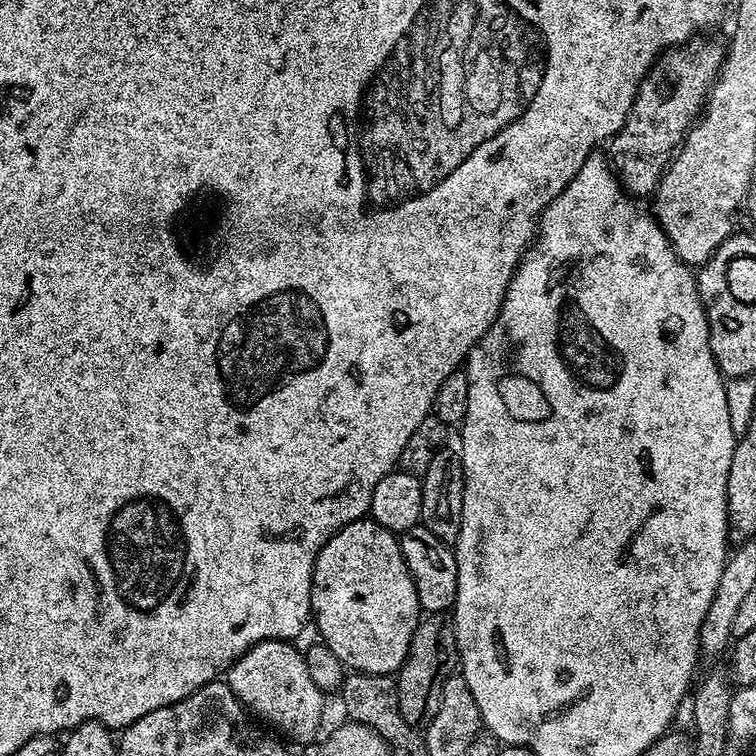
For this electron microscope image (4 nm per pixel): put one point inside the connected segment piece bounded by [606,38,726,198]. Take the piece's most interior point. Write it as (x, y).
(668, 102)

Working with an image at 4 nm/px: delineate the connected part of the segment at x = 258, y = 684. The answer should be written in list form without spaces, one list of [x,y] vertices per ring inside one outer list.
[[[263,640],[231,664],[226,672],[226,682],[249,713],[281,728],[290,739],[297,740],[297,745],[317,739],[316,731],[324,720],[326,696],[314,686],[314,678],[310,678],[310,670],[306,670],[304,653],[297,650],[295,643]]]

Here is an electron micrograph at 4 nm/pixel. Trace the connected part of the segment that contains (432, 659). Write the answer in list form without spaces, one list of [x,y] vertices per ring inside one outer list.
[[[444,614],[425,615],[416,627],[404,665],[394,676],[398,710],[410,727],[419,729],[427,726],[434,714],[438,714],[438,706],[442,702],[442,686],[446,678],[457,671],[459,655],[455,623]]]

